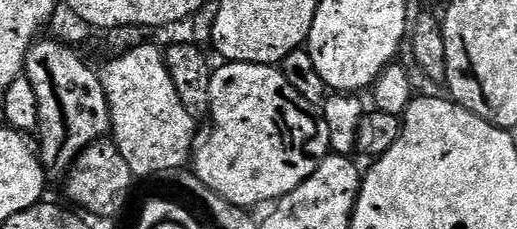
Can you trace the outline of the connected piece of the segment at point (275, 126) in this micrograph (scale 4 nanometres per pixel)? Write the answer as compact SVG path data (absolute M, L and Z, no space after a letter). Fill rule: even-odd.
M227 62L221 63L222 67L215 69L210 76L210 87L206 93L208 99L208 115L214 121L214 127L210 130L210 135L206 139L197 143L196 149L192 154L192 171L196 177L204 182L212 192L218 193L230 202L234 202L238 206L245 208L254 208L261 202L273 204L279 198L283 198L288 192L292 192L296 188L300 188L300 184L304 184L304 180L308 180L308 176L312 176L312 172L316 172L316 168L331 153L330 137L328 136L328 124L315 111L312 106L305 102L304 97L292 86L282 74L278 66L265 66L264 64L248 64L247 62Z

